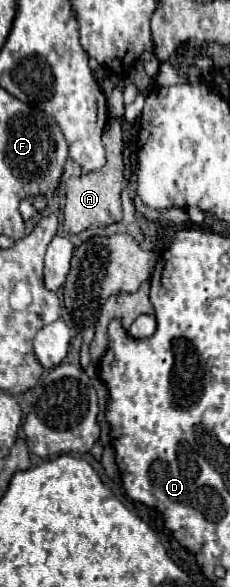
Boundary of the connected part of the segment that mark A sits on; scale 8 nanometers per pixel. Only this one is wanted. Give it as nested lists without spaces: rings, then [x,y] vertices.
[[[110,121],[104,129],[102,143],[106,147],[106,163],[102,169],[70,177],[68,181],[68,195],[66,195],[66,207],[64,207],[64,229],[66,233],[80,233],[92,225],[104,227],[110,223],[118,223],[122,219],[122,207],[120,207],[120,191],[124,174],[124,139],[122,139],[122,125],[120,121]]]

